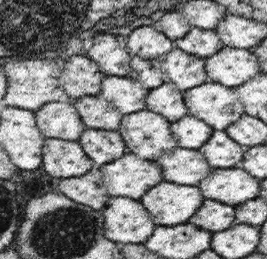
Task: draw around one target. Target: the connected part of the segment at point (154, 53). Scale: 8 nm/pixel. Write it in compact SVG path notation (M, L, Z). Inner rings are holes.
M154 25L138 27L127 39L129 53L146 60L157 60L175 47L174 41L157 31Z

